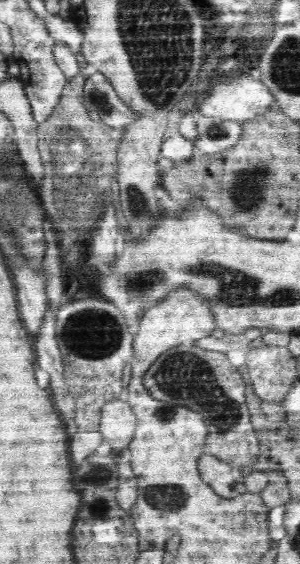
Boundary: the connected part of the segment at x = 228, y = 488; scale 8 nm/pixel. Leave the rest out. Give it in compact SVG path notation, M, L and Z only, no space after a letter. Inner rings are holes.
M205 452L199 457L199 472L203 482L211 487L219 496L223 498L237 498L239 493L235 489L233 479L233 467L229 463L221 461L209 452Z

